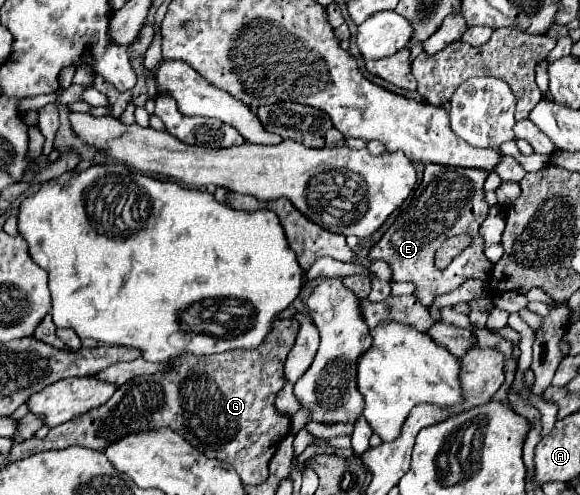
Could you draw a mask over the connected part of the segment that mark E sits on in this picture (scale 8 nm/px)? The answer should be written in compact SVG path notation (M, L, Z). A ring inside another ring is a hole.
M439 164L425 166L423 182L417 186L409 204L399 212L395 222L387 228L381 240L371 248L367 258L371 262L385 260L391 268L391 282L413 282L423 290L423 304L429 306L435 296L455 290L459 284L470 278L489 278L493 264L483 253L484 241L479 234L483 220L487 218L489 206L483 196L483 182L487 178L485 170L473 168L445 168ZM469 234L473 236L473 246L469 244L459 256L444 270L437 270L433 264L435 250L451 236Z

